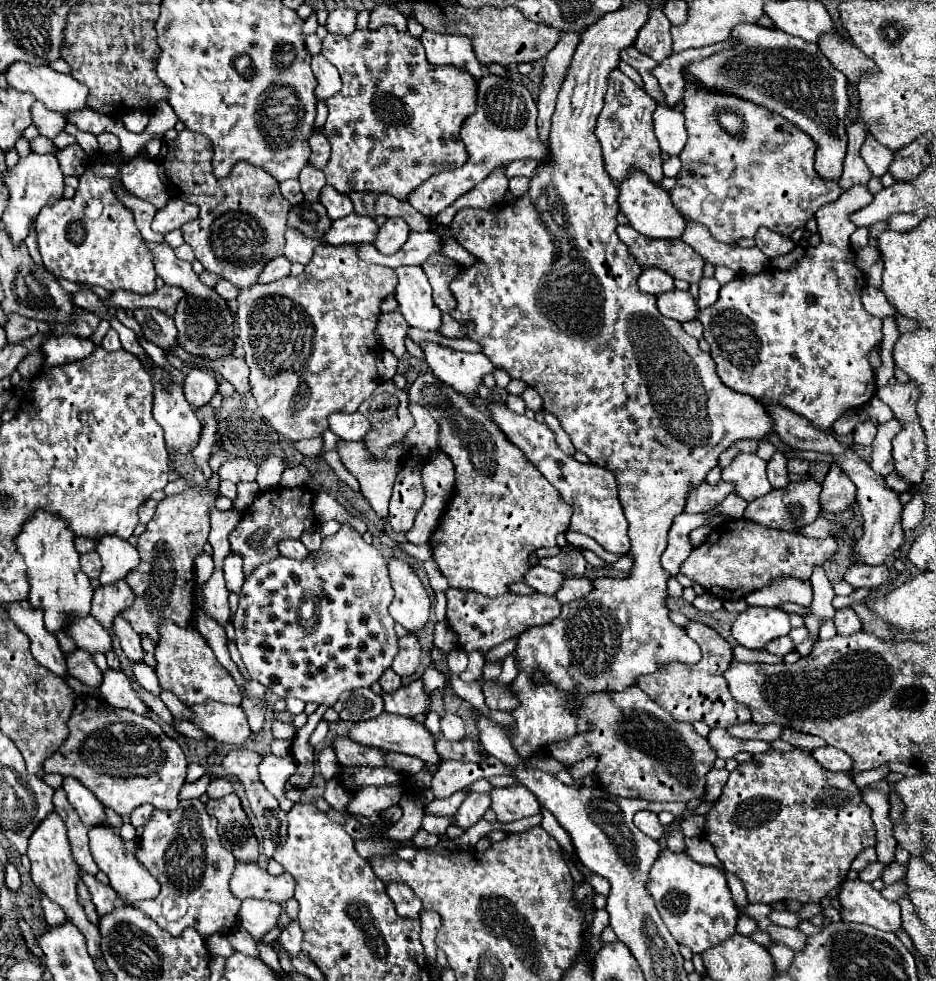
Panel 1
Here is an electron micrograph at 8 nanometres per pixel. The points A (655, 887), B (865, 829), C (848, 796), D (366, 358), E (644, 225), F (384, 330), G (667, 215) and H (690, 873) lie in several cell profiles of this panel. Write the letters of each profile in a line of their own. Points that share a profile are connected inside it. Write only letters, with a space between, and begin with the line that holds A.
A H
B C
D
E G
F

